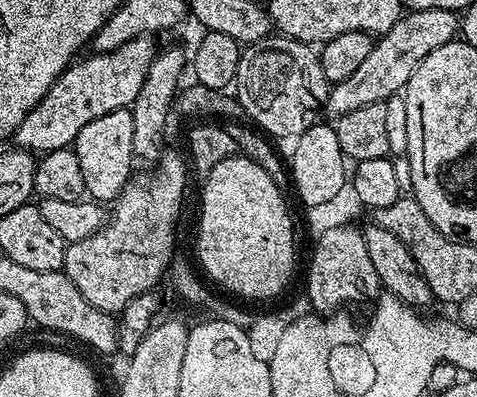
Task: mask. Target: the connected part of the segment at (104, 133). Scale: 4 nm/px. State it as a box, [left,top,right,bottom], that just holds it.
[74,107,134,201]

